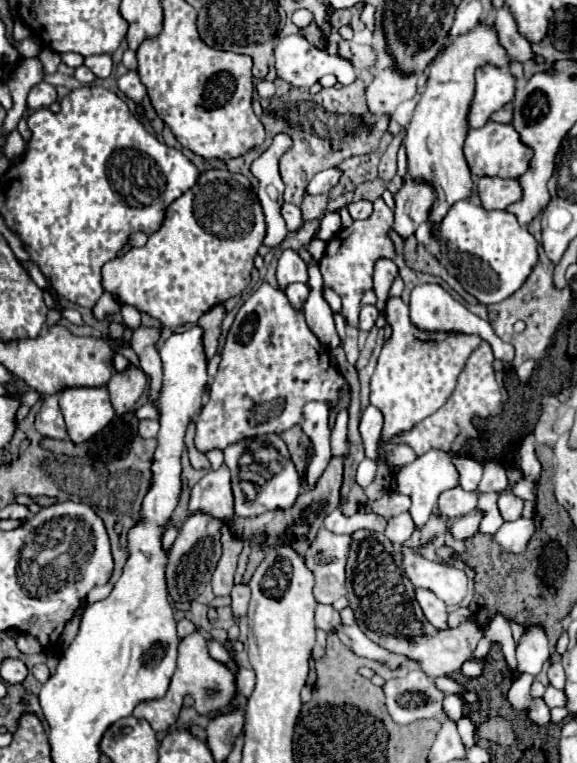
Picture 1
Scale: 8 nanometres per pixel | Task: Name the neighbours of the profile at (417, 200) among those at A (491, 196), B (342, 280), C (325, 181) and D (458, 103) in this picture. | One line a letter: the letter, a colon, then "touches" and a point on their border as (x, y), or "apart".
A: apart
B: touches (393, 219)
C: apart
D: touches (434, 189)

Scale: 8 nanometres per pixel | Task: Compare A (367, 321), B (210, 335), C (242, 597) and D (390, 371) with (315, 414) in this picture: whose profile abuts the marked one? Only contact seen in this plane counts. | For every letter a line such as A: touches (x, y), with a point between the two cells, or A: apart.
A: apart
B: apart
C: apart
D: apart

